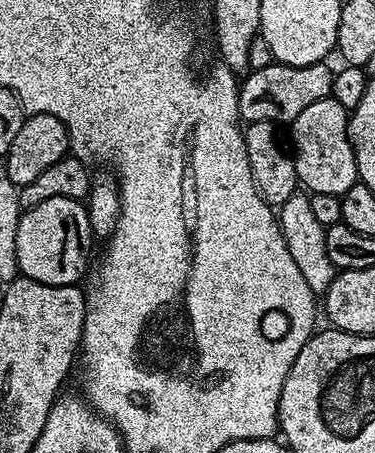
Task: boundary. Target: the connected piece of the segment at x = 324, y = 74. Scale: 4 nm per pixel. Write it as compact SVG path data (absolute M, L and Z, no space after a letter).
M273 63L269 67L251 69L239 85L239 115L247 123L273 123L280 127L290 126L291 122L317 99L331 96L333 79L332 66L327 63L293 67Z

